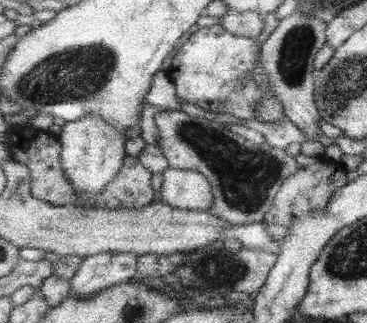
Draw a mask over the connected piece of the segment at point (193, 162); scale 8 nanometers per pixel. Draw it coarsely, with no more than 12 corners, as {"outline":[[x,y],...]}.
{"outline":[[156,114],[176,169],[214,188],[210,212],[264,222],[300,162],[216,120]]}

